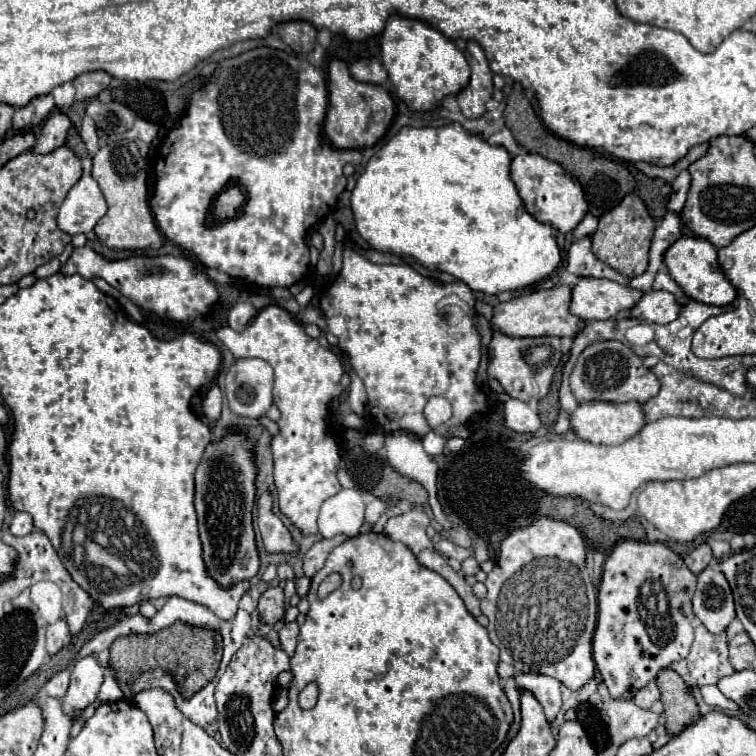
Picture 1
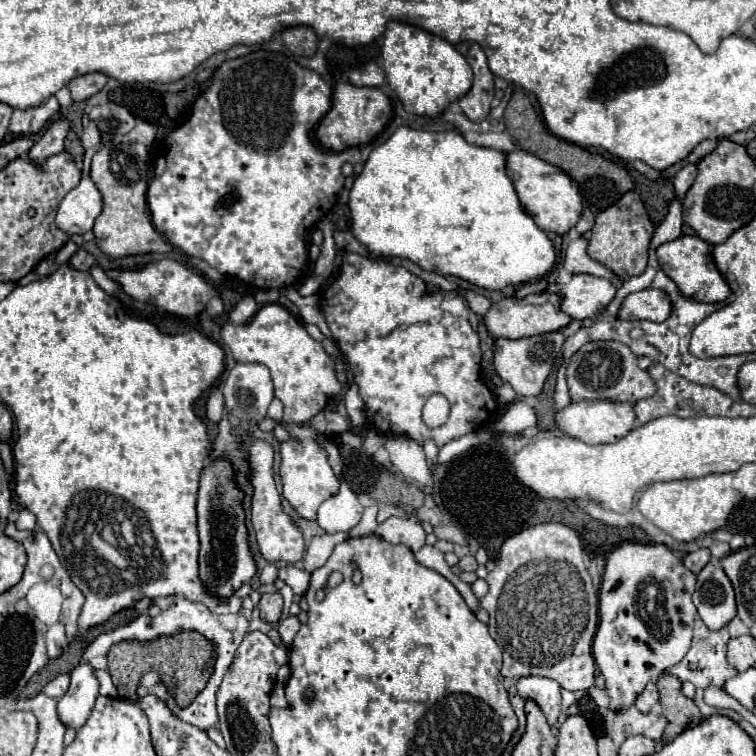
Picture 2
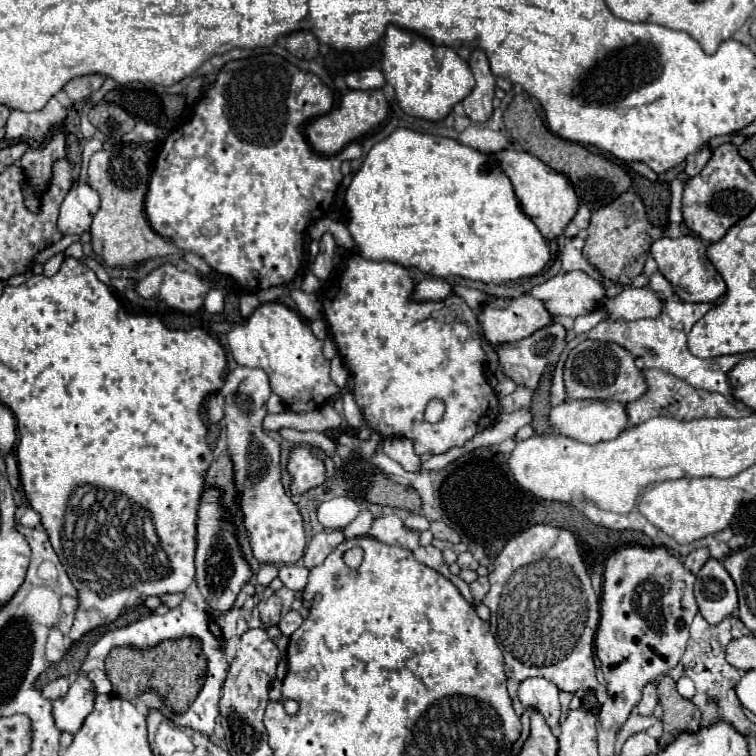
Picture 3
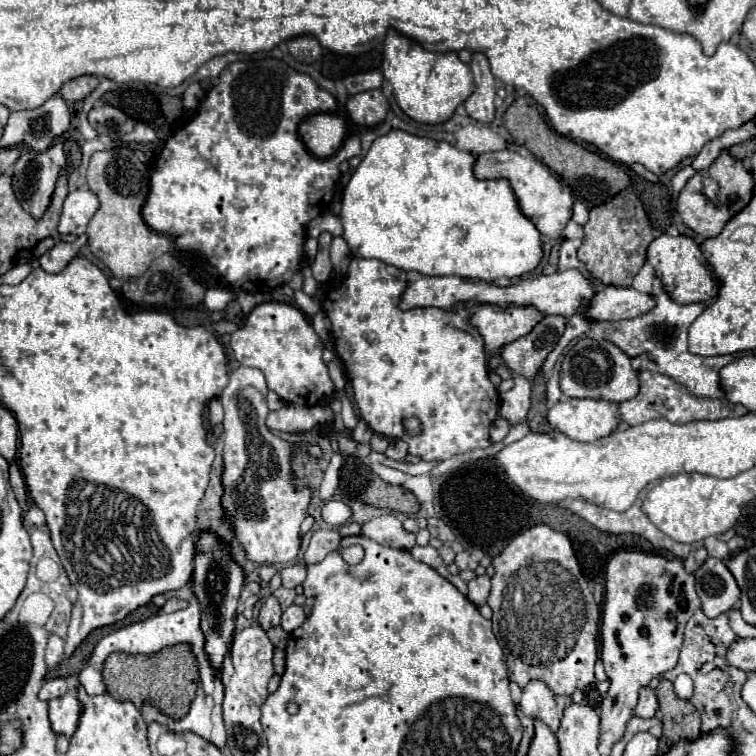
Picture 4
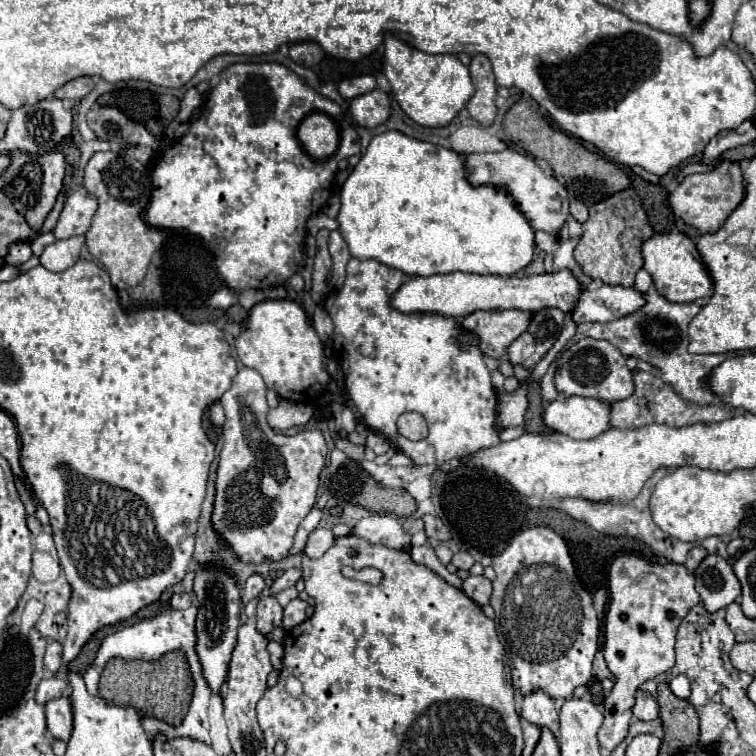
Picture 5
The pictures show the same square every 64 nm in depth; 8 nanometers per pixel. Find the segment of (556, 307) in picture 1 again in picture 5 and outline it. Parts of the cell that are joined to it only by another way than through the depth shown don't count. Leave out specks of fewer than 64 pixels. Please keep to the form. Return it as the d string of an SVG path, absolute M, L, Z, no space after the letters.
M478 310L468 314L460 322L460 328L478 336L480 350L486 356L502 360L508 346L528 330L530 316L530 312L522 310Z

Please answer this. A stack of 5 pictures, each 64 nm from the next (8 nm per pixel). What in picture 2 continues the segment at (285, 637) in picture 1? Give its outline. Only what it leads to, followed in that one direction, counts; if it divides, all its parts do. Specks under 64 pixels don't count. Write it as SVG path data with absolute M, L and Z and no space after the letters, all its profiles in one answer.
M288 616L288 618L278 622L278 632L280 632L280 636L282 636L286 646L292 644L292 640L294 640L298 630L300 630L300 620L296 616Z

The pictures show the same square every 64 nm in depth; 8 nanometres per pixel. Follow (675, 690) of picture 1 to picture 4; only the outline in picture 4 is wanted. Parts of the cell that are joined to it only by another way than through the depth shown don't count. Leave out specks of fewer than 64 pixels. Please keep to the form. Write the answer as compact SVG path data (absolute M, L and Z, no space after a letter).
M660 680L656 696L664 722L664 734L660 738L658 754L666 754L678 740L700 738L700 714L688 700L682 700L674 694L670 680Z

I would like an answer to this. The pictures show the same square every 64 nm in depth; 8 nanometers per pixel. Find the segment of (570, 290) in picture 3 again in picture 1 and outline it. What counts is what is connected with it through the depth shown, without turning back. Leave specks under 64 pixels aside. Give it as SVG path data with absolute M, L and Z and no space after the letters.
M578 278L572 286L570 312L584 322L608 320L620 310L630 310L642 292L604 278Z

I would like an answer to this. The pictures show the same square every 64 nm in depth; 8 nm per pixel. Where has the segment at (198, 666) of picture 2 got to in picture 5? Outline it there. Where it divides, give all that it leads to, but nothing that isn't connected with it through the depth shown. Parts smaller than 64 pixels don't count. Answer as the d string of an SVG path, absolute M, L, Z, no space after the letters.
M168 652L160 660L154 662L142 662L142 660L120 660L114 658L106 664L98 696L106 702L112 702L116 706L132 706L138 710L140 716L150 716L168 722L170 726L180 726L184 720L190 700L192 700L192 674L186 664L184 652Z

